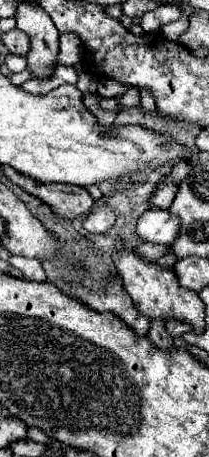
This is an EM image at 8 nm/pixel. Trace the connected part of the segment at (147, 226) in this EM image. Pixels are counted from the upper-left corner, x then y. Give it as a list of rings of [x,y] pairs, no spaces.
[[[159,208],[147,210],[137,222],[137,234],[145,242],[157,244],[173,244],[173,240],[177,238],[177,228],[181,228],[177,216],[173,216],[169,210]]]

